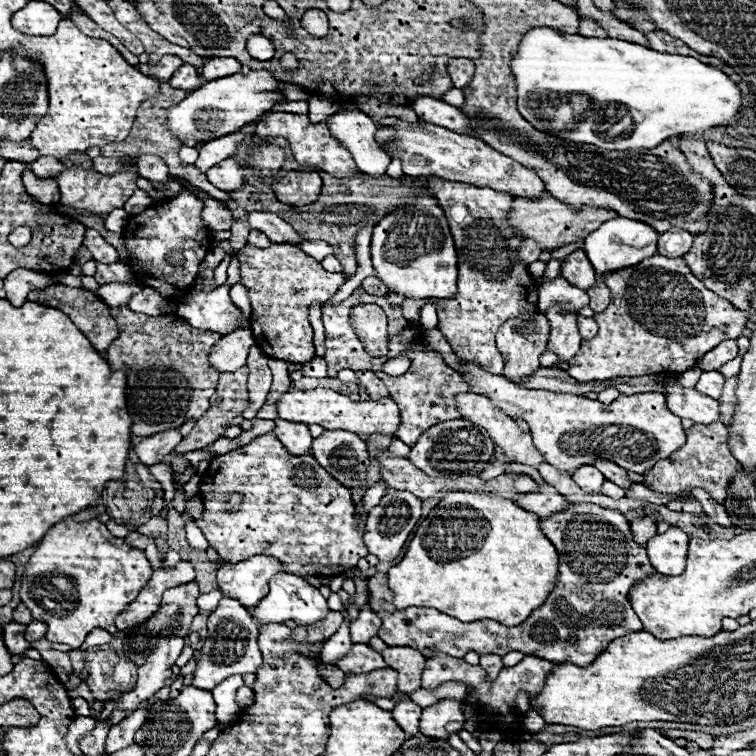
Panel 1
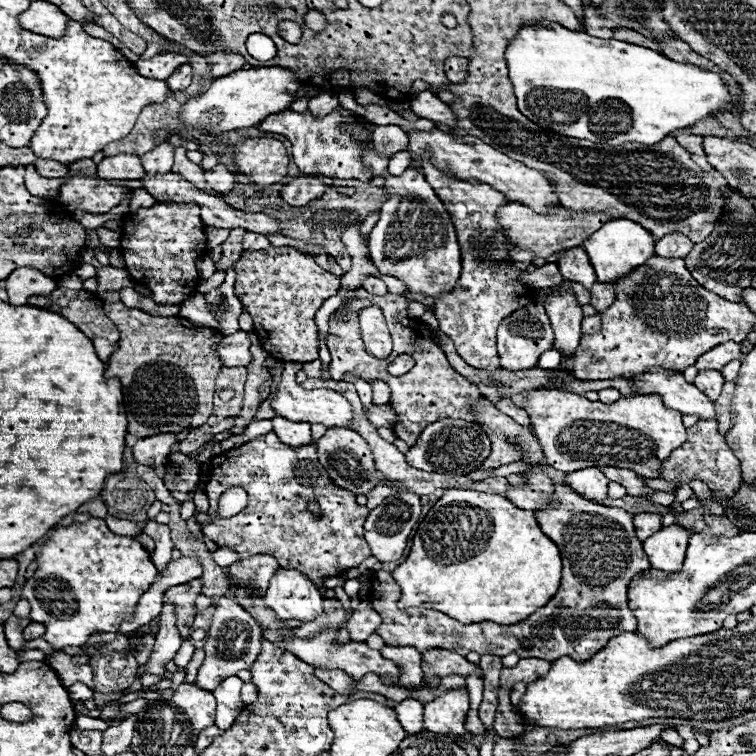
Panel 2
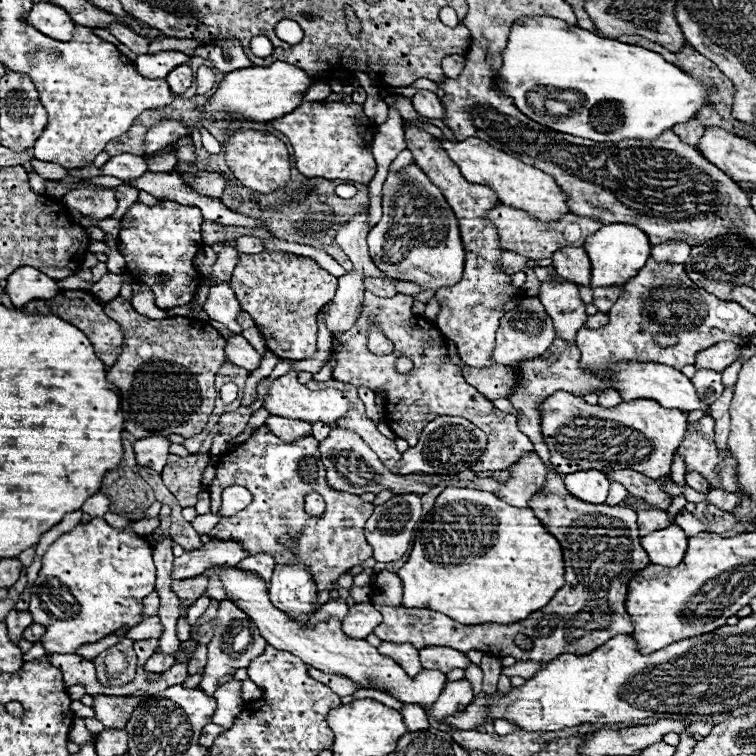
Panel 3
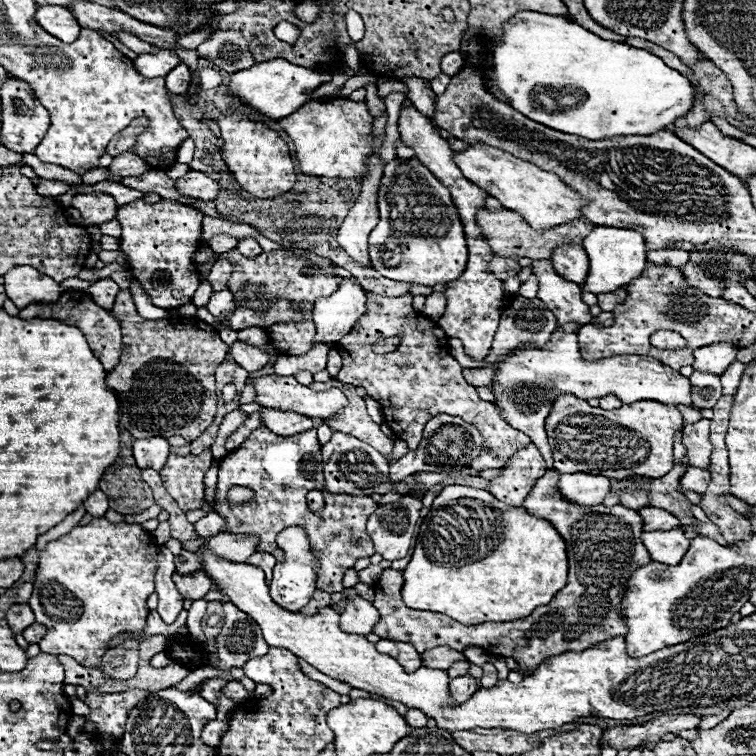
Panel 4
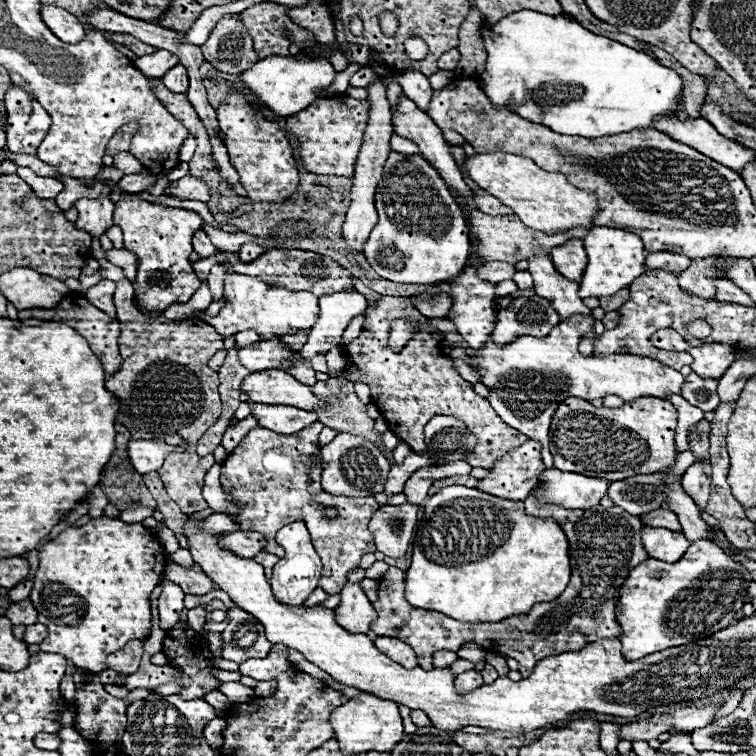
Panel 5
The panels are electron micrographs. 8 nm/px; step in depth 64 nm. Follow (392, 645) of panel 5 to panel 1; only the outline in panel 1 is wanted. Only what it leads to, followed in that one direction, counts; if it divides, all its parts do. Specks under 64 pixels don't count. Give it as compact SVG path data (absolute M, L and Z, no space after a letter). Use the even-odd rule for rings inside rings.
M390 646L382 650L384 662L398 672L398 690L412 694L420 690L420 676L426 666L426 658L420 650L410 646Z

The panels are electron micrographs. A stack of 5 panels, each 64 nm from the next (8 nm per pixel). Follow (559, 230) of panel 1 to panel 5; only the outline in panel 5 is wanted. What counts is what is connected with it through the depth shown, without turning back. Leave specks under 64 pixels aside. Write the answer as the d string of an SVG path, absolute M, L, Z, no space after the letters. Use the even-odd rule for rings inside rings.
M470 210L470 226L472 226L472 232L476 234L476 238L480 242L480 250L478 250L480 256L486 262L500 260L500 262L508 262L508 264L516 264L516 262L532 258L536 254L550 254L550 250L554 246L560 246L562 242L566 242L570 238L582 240L586 236L586 232L588 232L586 228L572 228L568 232L546 234L546 232L538 232L538 230L532 230L532 228L524 226L516 214L490 216L490 214L484 214L480 210Z

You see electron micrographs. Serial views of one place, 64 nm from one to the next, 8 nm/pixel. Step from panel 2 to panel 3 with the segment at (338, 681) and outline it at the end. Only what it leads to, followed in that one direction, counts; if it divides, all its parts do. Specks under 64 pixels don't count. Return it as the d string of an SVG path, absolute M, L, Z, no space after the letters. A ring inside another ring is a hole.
M308 666L308 668L310 668L310 676L312 676L312 678L316 678L316 680L320 680L322 684L326 684L328 688L332 688L338 696L350 696L350 694L354 694L354 692L358 690L358 684L352 682L350 678L346 678L346 676L324 674L324 672L320 672L320 670L312 668L312 666Z

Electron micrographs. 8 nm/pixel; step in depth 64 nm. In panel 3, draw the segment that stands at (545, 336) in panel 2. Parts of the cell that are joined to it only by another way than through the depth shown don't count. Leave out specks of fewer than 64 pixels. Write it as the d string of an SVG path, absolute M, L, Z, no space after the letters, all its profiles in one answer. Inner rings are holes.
M522 298L514 310L504 314L500 320L500 328L496 332L496 348L494 348L494 360L504 366L518 366L522 362L534 360L542 356L550 344L554 342L556 334L550 322L550 316L546 314L544 306L540 304L538 298Z

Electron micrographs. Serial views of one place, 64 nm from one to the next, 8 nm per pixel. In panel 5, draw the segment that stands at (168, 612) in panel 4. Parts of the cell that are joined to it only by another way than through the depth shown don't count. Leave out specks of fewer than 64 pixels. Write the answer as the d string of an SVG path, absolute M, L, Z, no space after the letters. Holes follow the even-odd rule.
M162 572L162 578L160 578L160 588L162 588L162 594L158 598L158 614L160 614L160 626L164 630L170 630L176 622L178 622L178 616L180 616L180 610L184 608L182 600L184 600L184 592L166 578L166 572Z

